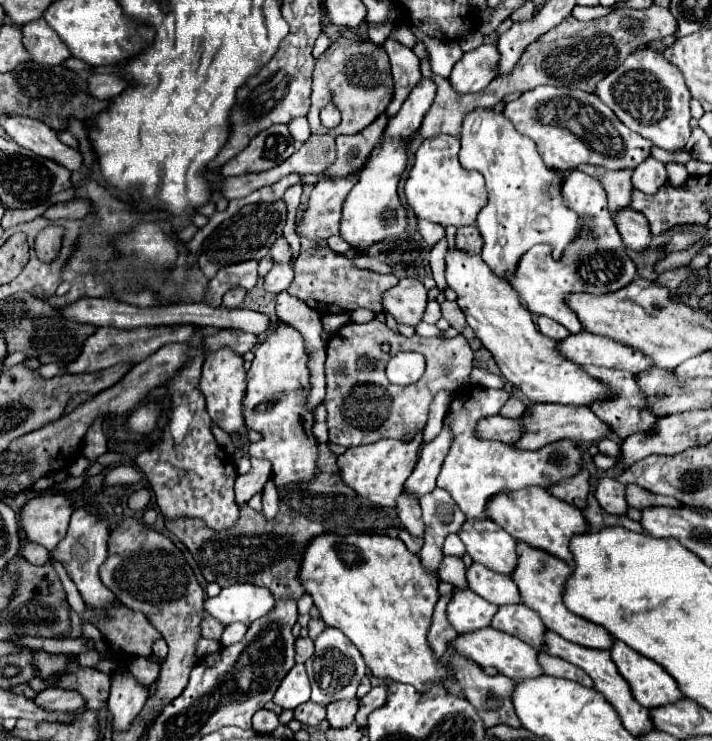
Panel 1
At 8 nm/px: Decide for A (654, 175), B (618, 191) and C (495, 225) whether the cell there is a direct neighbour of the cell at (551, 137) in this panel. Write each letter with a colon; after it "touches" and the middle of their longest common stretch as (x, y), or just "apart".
A: touches (640, 162)
B: touches (620, 169)
C: touches (532, 141)

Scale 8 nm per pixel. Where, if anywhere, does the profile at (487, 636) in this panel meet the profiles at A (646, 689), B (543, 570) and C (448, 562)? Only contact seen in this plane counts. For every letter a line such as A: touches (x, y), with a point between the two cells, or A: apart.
A: apart
B: apart
C: apart

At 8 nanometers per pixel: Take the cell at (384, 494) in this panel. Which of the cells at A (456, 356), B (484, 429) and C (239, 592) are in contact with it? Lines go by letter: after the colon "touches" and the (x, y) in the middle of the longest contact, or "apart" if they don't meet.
A: touches (374, 441)
B: apart
C: apart

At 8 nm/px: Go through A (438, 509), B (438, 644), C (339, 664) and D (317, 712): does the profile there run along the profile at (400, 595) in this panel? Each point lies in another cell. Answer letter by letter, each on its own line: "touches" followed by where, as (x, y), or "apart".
A: touches (425, 567)
B: touches (427, 631)
C: touches (352, 643)
D: apart

